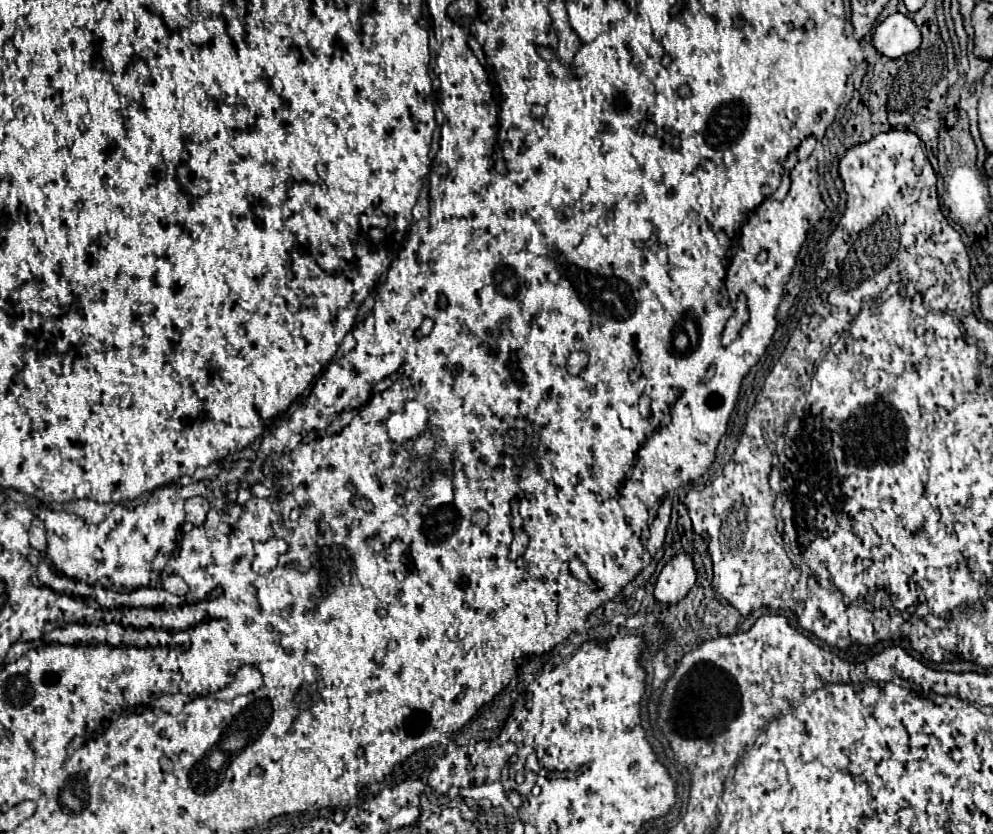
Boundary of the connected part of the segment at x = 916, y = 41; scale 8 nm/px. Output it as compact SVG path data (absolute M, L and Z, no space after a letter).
M902 13L888 15L876 27L874 33L874 47L890 59L912 53L914 49L920 47L920 43L922 43L922 33L918 25Z

